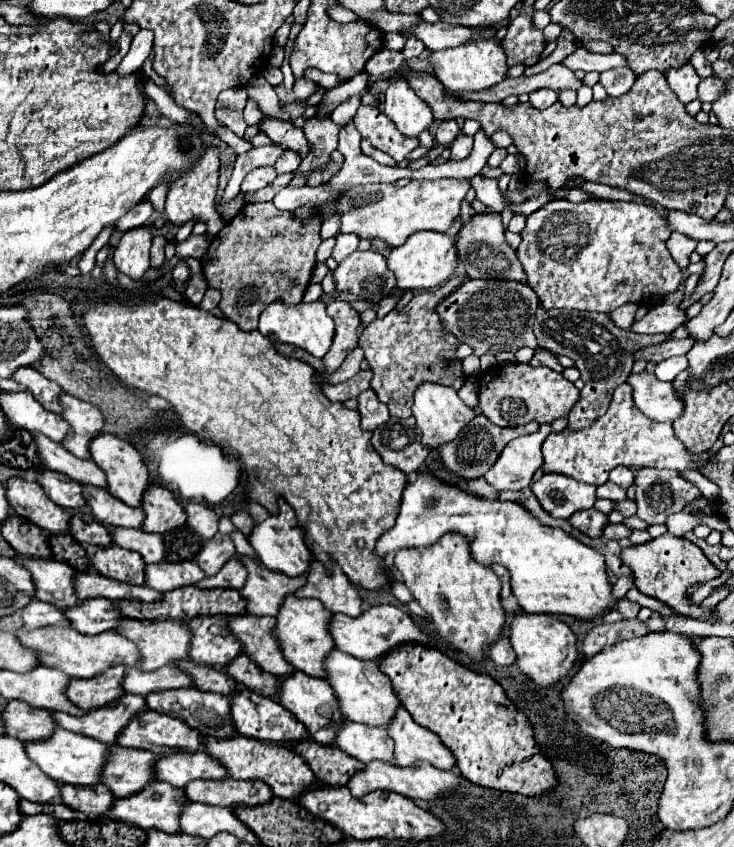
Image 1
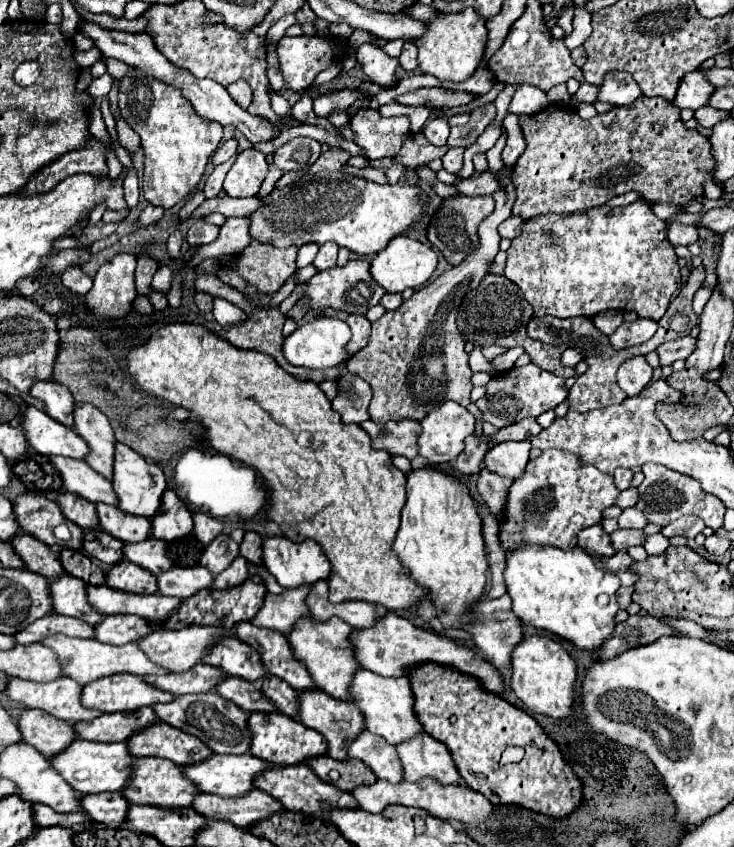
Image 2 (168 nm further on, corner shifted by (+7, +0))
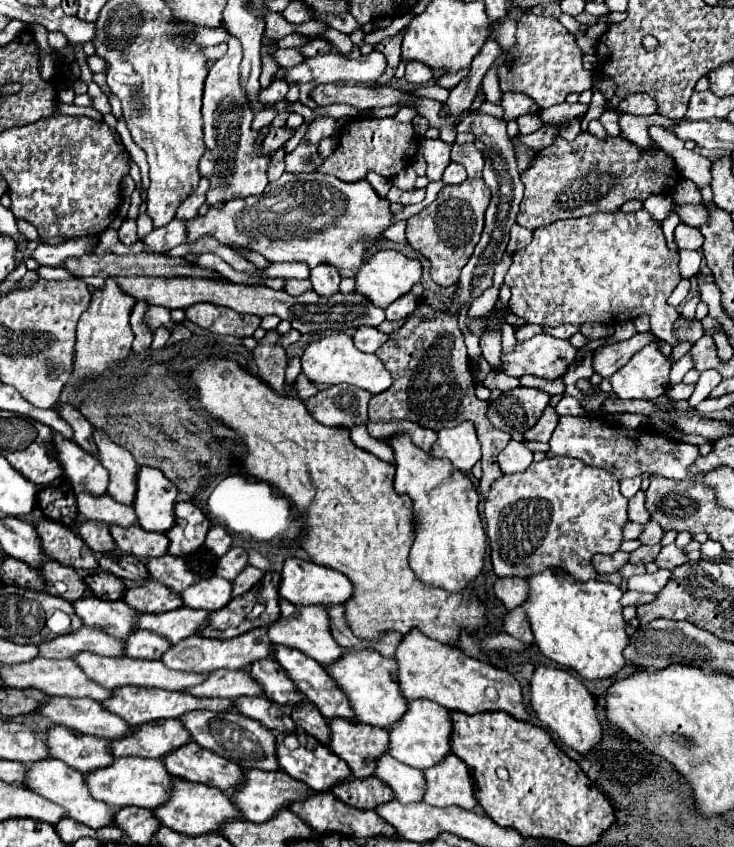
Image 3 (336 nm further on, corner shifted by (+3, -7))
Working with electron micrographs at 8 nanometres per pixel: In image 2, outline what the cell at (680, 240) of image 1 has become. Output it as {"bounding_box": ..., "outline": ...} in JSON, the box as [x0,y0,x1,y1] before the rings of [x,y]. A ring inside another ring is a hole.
{"bounding_box":[668,224,698,246],"outline":[[[670,224],[668,226],[668,240],[674,246],[688,246],[692,242],[698,242],[698,230],[696,230],[696,226]]]}

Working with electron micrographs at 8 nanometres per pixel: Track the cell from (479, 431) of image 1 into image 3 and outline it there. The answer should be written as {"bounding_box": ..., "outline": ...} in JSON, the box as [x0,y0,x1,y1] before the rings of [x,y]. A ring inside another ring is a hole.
{"bounding_box":[524,407,560,443],"outline":[[[546,407],[546,411],[544,411],[542,417],[540,417],[540,421],[538,421],[530,431],[526,431],[524,437],[526,437],[528,441],[548,443],[548,441],[550,441],[550,435],[554,433],[554,429],[556,429],[556,425],[558,425],[558,419],[560,419],[560,415],[556,413],[556,409],[554,409],[554,407]]]}

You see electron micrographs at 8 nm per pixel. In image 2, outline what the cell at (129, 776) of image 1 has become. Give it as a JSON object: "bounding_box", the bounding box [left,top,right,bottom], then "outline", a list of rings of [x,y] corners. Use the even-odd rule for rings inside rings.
{"bounding_box":[122,756,200,808],"outline":[[[146,756],[146,758],[136,758],[136,768],[132,768],[132,780],[128,780],[122,794],[132,804],[154,804],[154,806],[162,806],[162,808],[182,808],[182,806],[190,806],[192,796],[198,792],[200,790],[190,780],[186,780],[182,776],[180,766],[176,766],[174,762],[168,762],[164,758]]]}

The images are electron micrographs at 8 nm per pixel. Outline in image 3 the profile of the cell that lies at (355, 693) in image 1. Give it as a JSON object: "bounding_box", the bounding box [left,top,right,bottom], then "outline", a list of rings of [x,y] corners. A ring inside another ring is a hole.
{"bounding_box":[390,699,452,769],"outline":[[[426,699],[408,701],[406,715],[390,729],[390,755],[410,767],[428,769],[440,763],[442,757],[452,753],[450,749],[450,735],[452,735],[452,719],[446,707],[440,707]]]}

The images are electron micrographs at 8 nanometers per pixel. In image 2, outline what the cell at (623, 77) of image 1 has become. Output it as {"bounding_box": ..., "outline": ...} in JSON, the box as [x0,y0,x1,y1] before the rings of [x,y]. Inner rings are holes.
{"bounding_box":[598,72,642,106],"outline":[[[608,72],[608,76],[604,76],[604,84],[598,86],[598,100],[616,106],[628,106],[638,96],[642,96],[642,92],[628,72]]]}

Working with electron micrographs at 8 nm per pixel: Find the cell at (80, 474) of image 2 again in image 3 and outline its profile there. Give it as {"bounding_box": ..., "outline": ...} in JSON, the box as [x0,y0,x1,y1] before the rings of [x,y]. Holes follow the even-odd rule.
{"bounding_box":[76,493,136,527],"outline":[[[80,493],[76,497],[78,511],[82,519],[86,521],[102,521],[108,525],[120,525],[120,527],[132,527],[136,525],[136,513],[134,507],[116,503],[110,499],[110,495],[104,497],[92,497],[86,493]]]}

